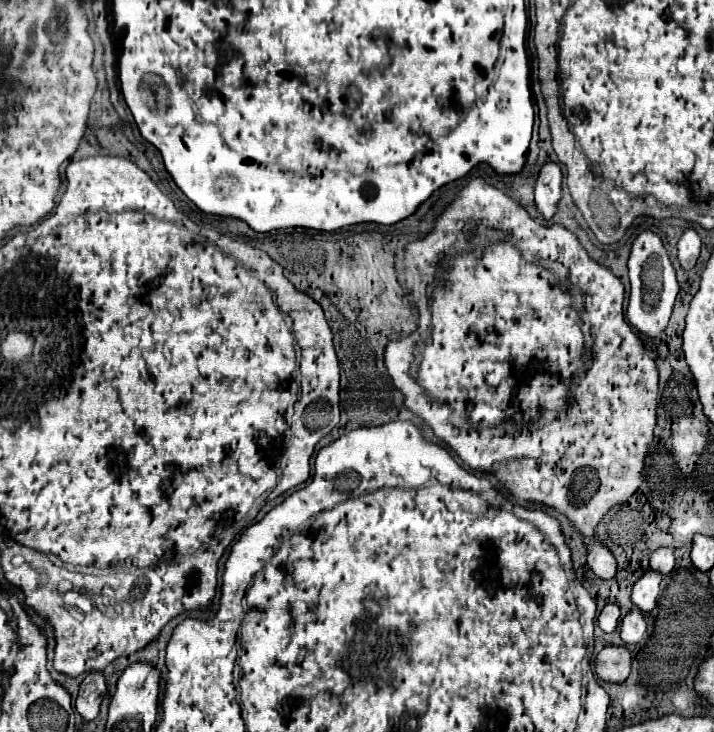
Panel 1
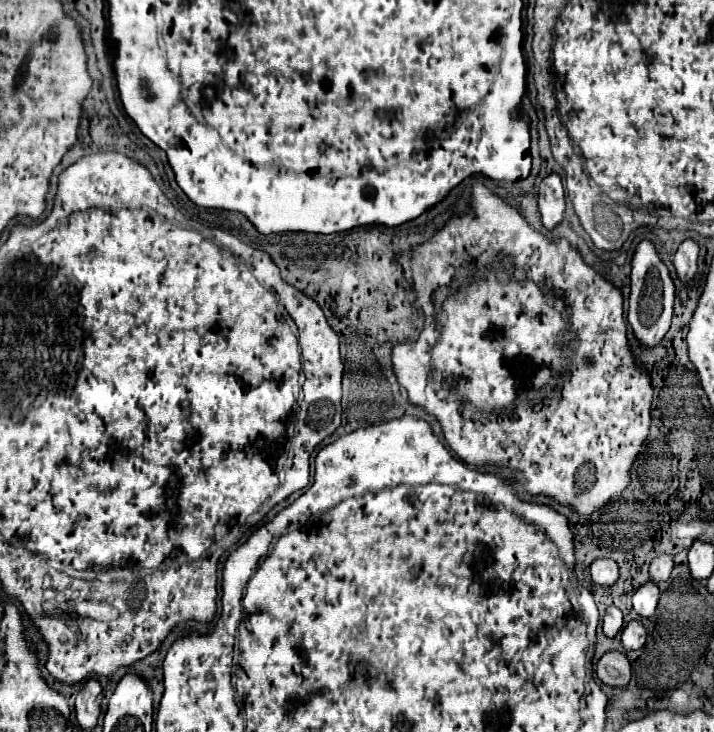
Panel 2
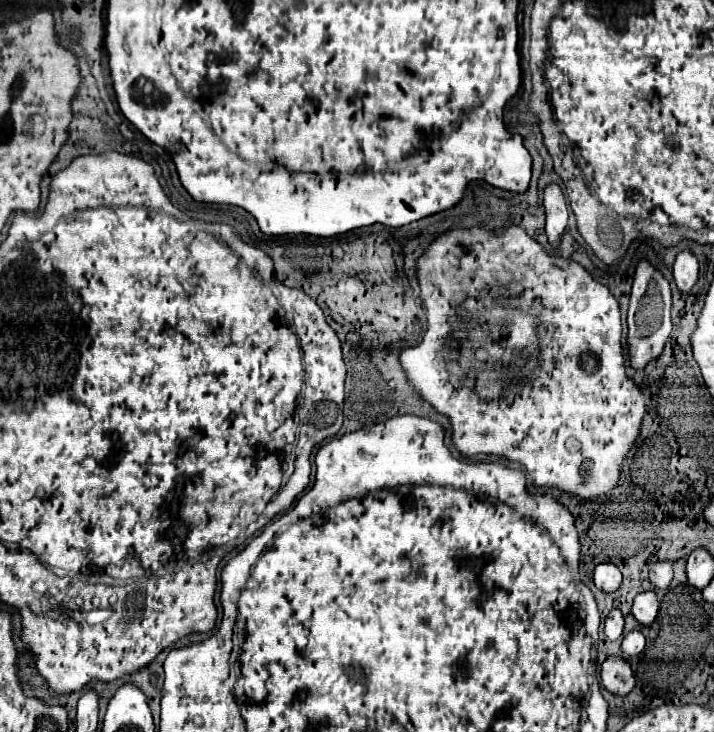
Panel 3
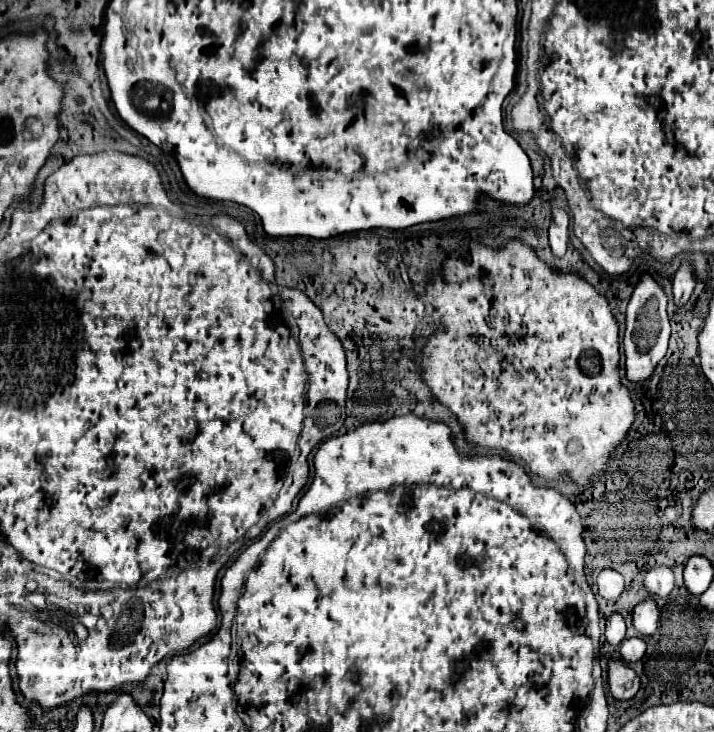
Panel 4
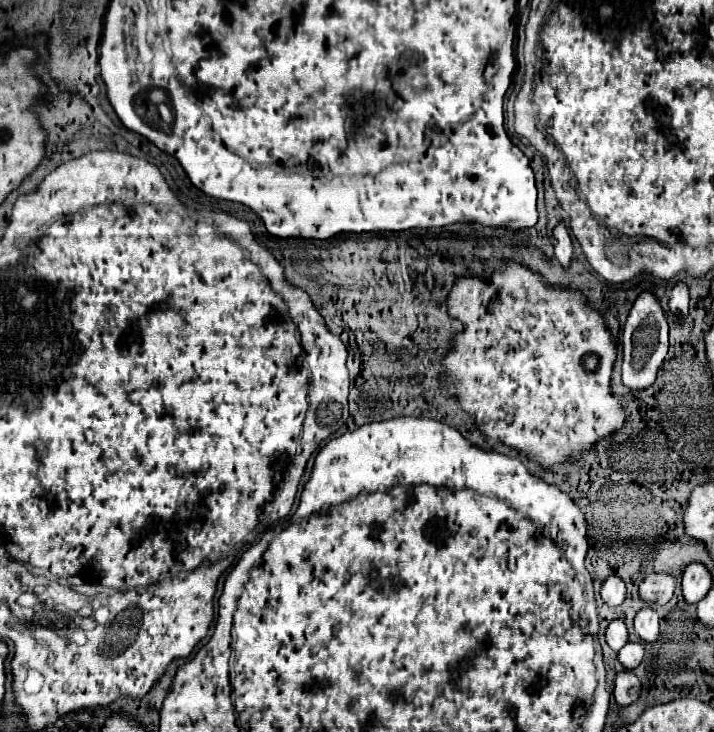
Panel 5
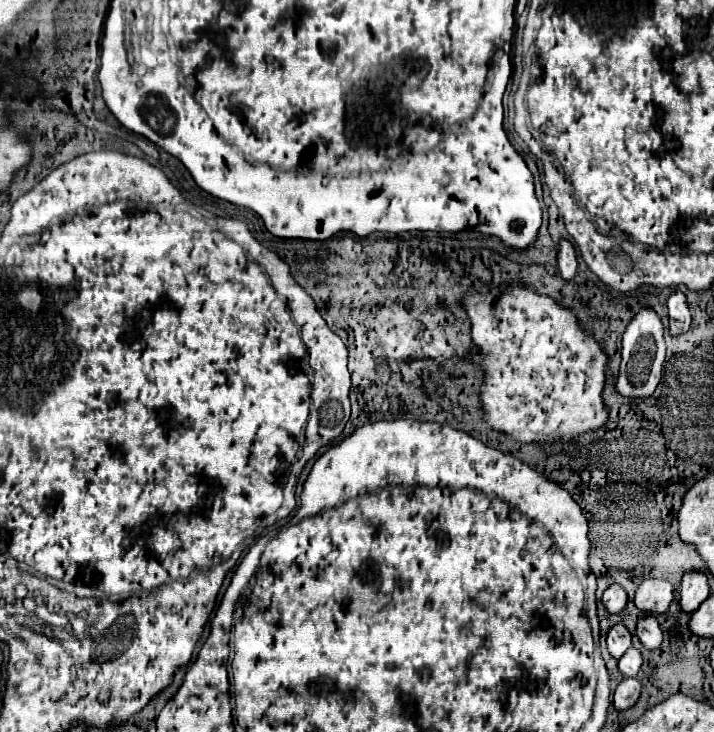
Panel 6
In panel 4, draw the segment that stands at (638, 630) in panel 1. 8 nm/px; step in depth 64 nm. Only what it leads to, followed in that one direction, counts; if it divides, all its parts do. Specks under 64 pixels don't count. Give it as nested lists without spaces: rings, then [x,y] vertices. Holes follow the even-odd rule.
[[[626,638],[620,646],[620,656],[624,662],[638,662],[646,652],[646,642],[642,638]]]

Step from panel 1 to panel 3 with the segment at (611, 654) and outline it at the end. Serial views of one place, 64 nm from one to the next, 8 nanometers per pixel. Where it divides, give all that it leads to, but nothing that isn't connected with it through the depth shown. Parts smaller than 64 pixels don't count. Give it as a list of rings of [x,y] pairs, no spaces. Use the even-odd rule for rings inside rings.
[[[610,656],[602,666],[600,666],[600,674],[602,674],[602,684],[606,686],[608,692],[618,694],[618,696],[626,696],[634,690],[636,686],[636,678],[632,674],[630,664],[624,658],[618,656]]]

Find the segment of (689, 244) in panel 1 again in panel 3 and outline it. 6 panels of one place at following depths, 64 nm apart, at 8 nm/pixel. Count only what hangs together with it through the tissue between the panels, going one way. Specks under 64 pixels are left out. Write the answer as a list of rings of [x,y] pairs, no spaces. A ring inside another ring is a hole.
[[[684,250],[674,262],[674,282],[682,294],[690,292],[698,280],[698,260],[692,252]]]

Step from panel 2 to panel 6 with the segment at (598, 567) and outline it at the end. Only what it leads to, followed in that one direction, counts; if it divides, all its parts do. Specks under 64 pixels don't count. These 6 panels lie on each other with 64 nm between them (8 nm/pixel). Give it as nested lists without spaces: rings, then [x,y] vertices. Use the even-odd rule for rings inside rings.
[[[612,584],[602,596],[602,604],[610,614],[620,614],[626,608],[626,602],[628,602],[628,596],[618,584]]]

